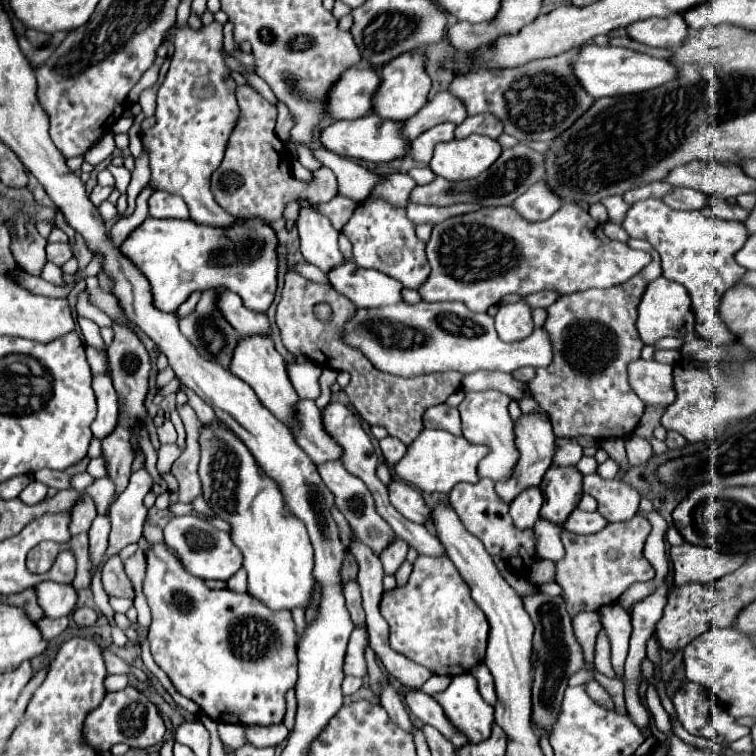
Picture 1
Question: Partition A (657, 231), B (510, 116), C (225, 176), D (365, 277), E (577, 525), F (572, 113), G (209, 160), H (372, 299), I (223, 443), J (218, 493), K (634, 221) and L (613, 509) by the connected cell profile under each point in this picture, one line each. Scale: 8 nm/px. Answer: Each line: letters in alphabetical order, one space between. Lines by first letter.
A K
B F
C
D H
E
G
I J
L

